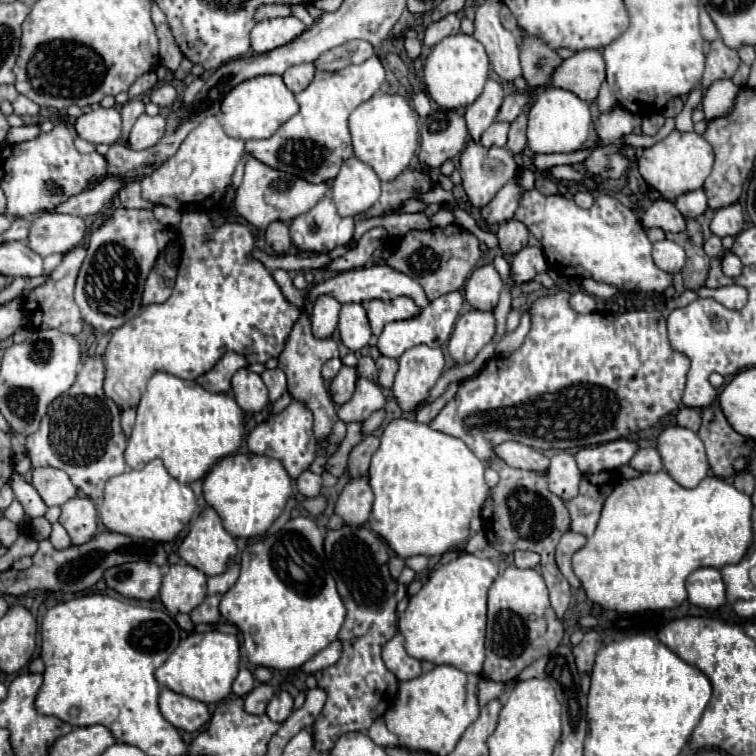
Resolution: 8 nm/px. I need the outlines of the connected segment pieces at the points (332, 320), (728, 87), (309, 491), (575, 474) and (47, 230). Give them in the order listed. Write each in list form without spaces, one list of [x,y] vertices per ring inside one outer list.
[[[319,296],[313,302],[311,324],[313,324],[313,334],[317,338],[329,338],[335,332],[339,320],[339,308],[341,304],[331,296]]]
[[[717,80],[715,84],[711,84],[711,88],[707,88],[703,94],[705,118],[713,120],[719,116],[725,116],[735,104],[737,92],[739,92],[739,86],[735,86],[731,80]]]
[[[305,470],[299,478],[297,478],[297,488],[303,496],[319,496],[321,490],[321,478],[317,474],[313,474],[311,470]]]
[[[555,452],[547,472],[547,488],[563,502],[567,502],[579,494],[579,480],[581,472],[573,456],[569,452]]]
[[[41,212],[31,220],[27,244],[39,256],[69,252],[85,238],[83,218],[57,212]]]

